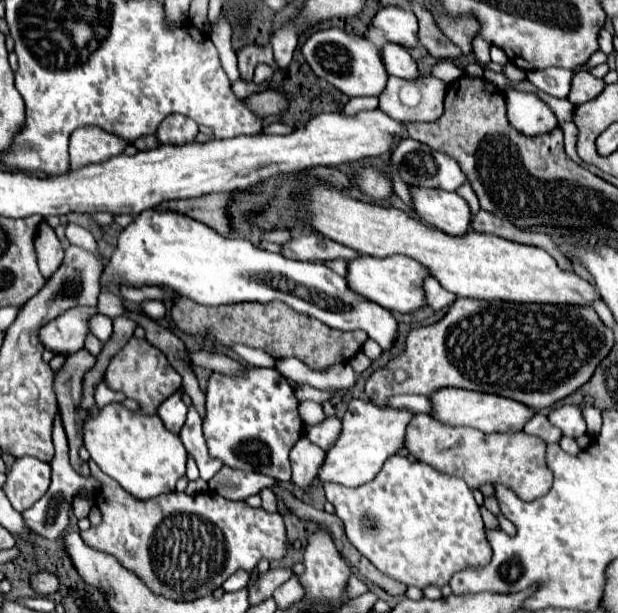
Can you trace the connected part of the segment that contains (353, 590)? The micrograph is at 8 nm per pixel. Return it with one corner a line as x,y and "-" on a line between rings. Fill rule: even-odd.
351,575
349,581
347,581
347,587
345,587
345,589
349,589
349,591
345,591
347,597
357,597
357,595
361,595
361,593
367,591
367,585
365,585
363,581
359,581
355,575

